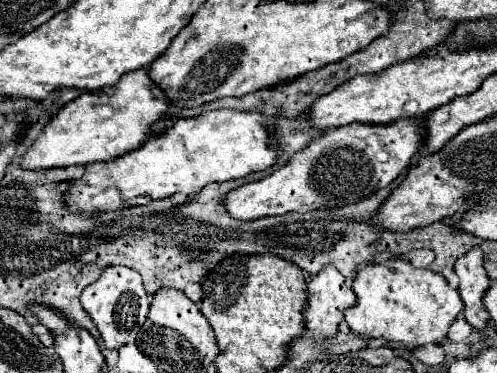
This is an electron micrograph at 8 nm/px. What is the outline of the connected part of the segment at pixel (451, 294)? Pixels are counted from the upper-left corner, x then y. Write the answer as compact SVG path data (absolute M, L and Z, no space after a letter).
M399 257L359 269L353 281L353 293L357 295L357 303L345 311L351 331L357 335L385 337L391 343L403 343L407 349L441 343L455 317L463 311L459 291L443 275L431 269L417 269Z

